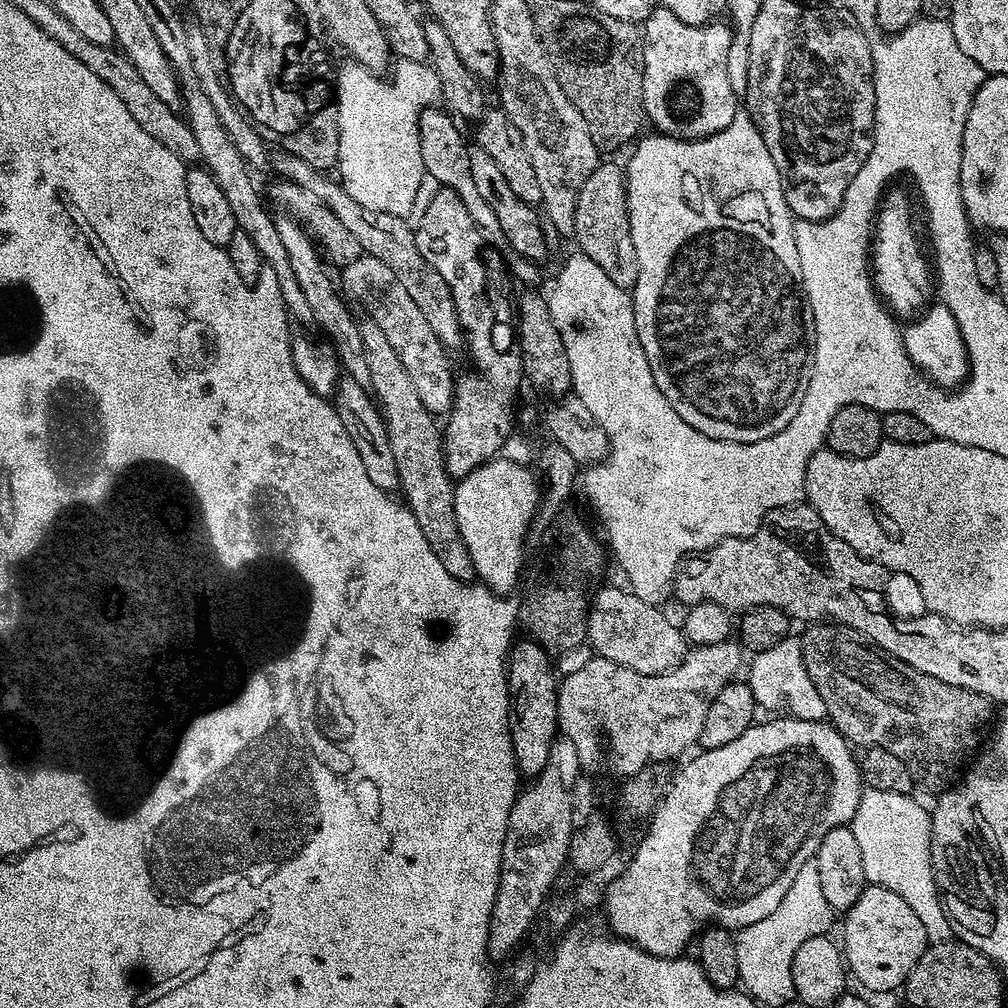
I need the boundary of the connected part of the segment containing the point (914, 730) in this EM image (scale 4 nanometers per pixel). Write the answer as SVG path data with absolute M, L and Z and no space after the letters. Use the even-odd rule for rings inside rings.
M812 622L805 628L808 629L802 635L804 665L818 694L822 694L822 702L826 702L832 727L837 728L844 739L853 745L860 744L861 749L881 748L902 758L906 770L910 770L910 778L915 787L937 794L945 791L957 779L956 771L964 763L967 765L981 747L980 735L984 727L988 723L989 727L994 720L993 701L962 686L938 682L938 678L930 678L930 674L914 670L914 666L906 666L906 662L869 644L859 632L845 624Z

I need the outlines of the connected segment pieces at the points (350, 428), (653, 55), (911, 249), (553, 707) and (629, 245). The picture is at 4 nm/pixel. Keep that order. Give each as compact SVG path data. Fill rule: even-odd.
M347 374L341 375L334 393L334 407L350 442L354 442L354 450L358 450L358 458L362 458L362 466L366 475L378 490L389 494L395 493L400 487L398 466L394 462L394 452L390 450L388 428L384 425L384 414L380 411L369 389L358 386L354 378Z
M656 6L642 21L642 98L644 99L644 114L647 123L652 123L657 133L665 136L675 136L682 140L695 140L706 136L713 136L722 130L726 130L726 126L730 126L730 122L735 118L738 111L738 92L732 89L732 80L728 77L728 51L732 48L732 32L726 25L721 22L709 22L707 24L687 24L678 18L674 18L674 14L670 14L670 10Z
M908 166L894 170L894 174L882 182L870 210L878 210L876 220L880 222L876 242L878 278L864 280L882 314L890 320L892 326L898 326L898 342L906 354L906 336L910 328L920 324L936 308L944 308L948 312L948 298L944 296L944 274L940 272L930 204L916 178L916 170L908 170Z
M531 638L517 639L506 657L508 678L508 733L519 775L531 778L546 766L552 741L558 735L558 676L552 673L549 653ZM520 640L520 641L519 641Z
M601 162L597 164L594 174L586 178L582 190L576 193L574 210L574 238L582 238L586 244L583 255L588 256L614 282L614 286L631 290L638 278L638 262L634 242L630 238L630 218L628 217L628 190L626 176L616 164Z

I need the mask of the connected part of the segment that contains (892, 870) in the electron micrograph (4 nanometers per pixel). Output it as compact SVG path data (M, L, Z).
M865 787L860 794L858 802L858 810L854 814L851 825L854 838L858 842L858 850L862 854L862 870L864 871L864 879L868 884L877 884L886 890L894 890L894 894L898 894L898 898L902 898L902 902L907 902L910 910L914 910L914 914L918 914L918 918L922 922L922 930L926 930L929 941L939 942L942 940L953 939L954 928L953 921L949 920L948 912L944 909L944 904L940 900L940 891L936 889L936 879L932 873L932 818L926 811L922 810L922 806L918 806L918 802L914 802L914 798L910 794L890 794L890 790L874 790L870 787Z

